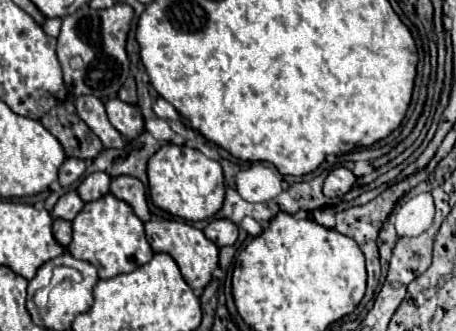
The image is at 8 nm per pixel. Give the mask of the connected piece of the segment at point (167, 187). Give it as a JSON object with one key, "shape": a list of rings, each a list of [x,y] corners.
{"shape":[[[173,143],[163,145],[161,151],[157,151],[153,159],[149,159],[147,175],[149,175],[149,195],[153,205],[185,221],[209,219],[223,205],[225,179],[223,179],[221,165],[205,157],[197,149],[185,145],[173,145]]]}

